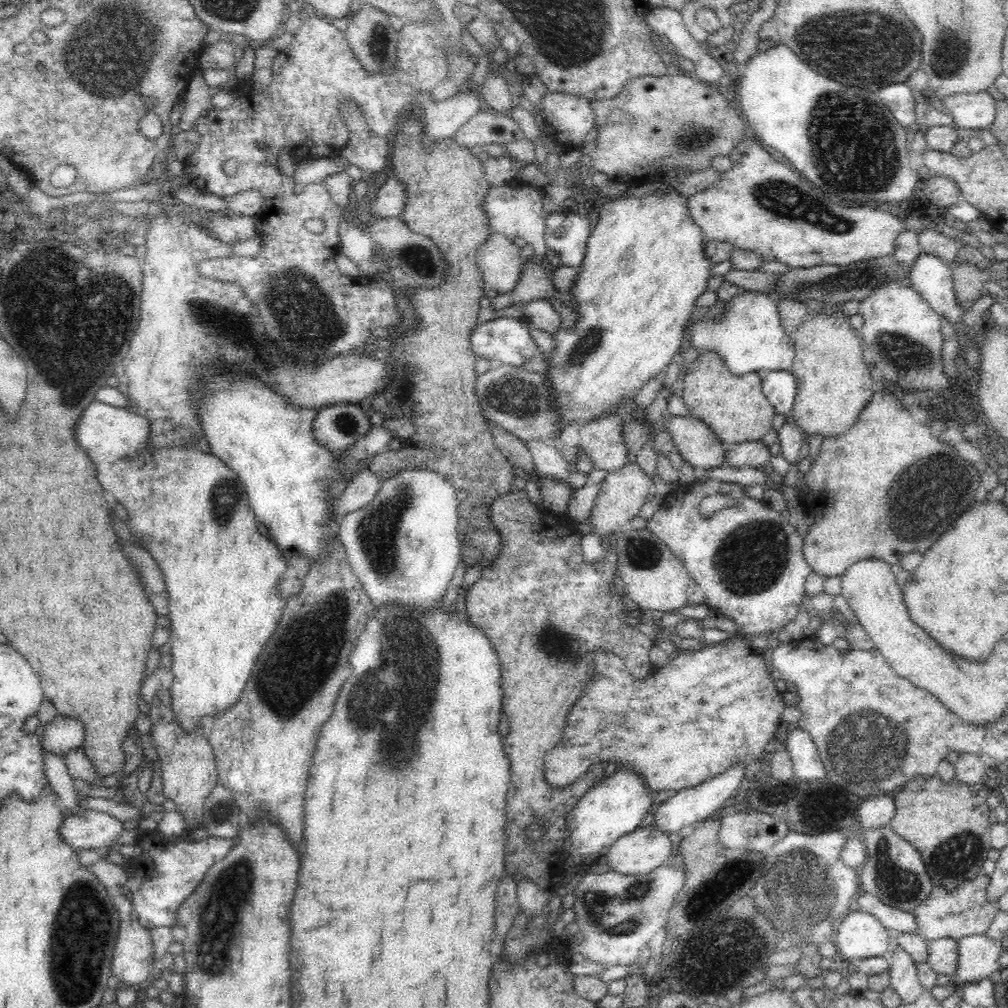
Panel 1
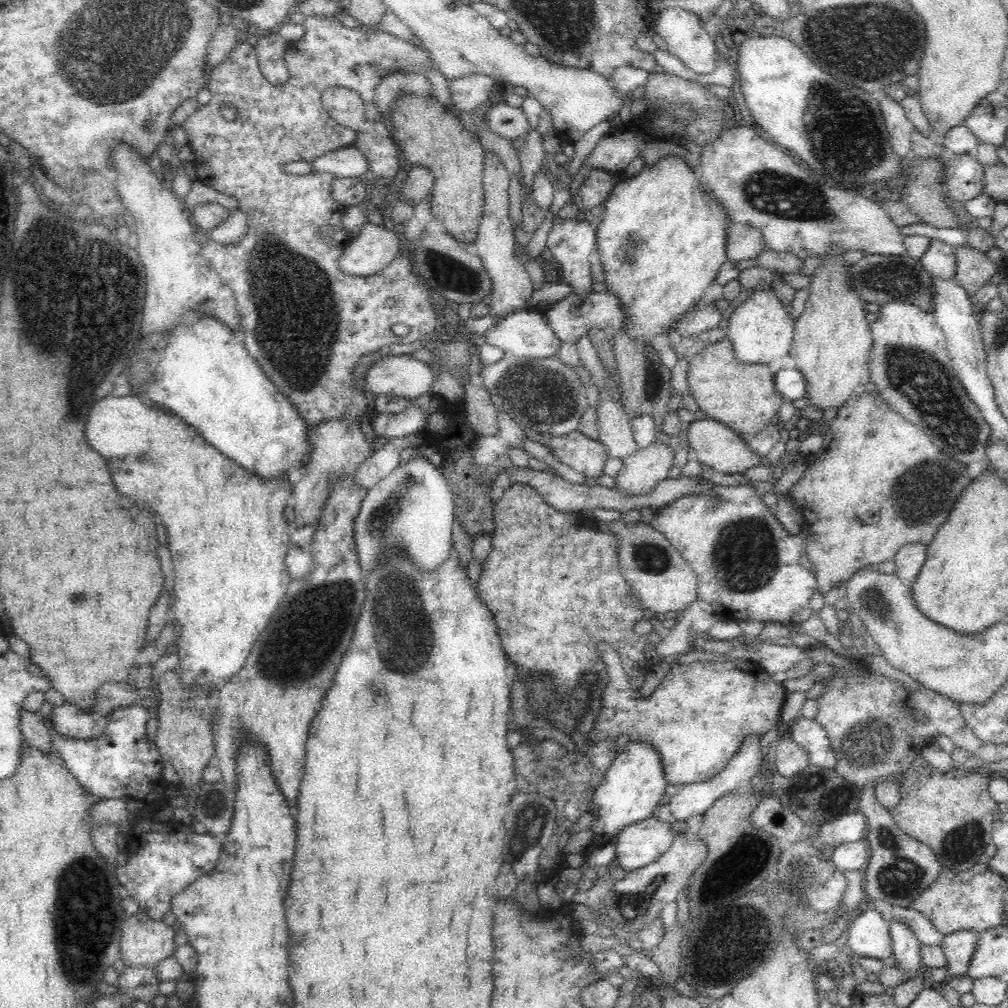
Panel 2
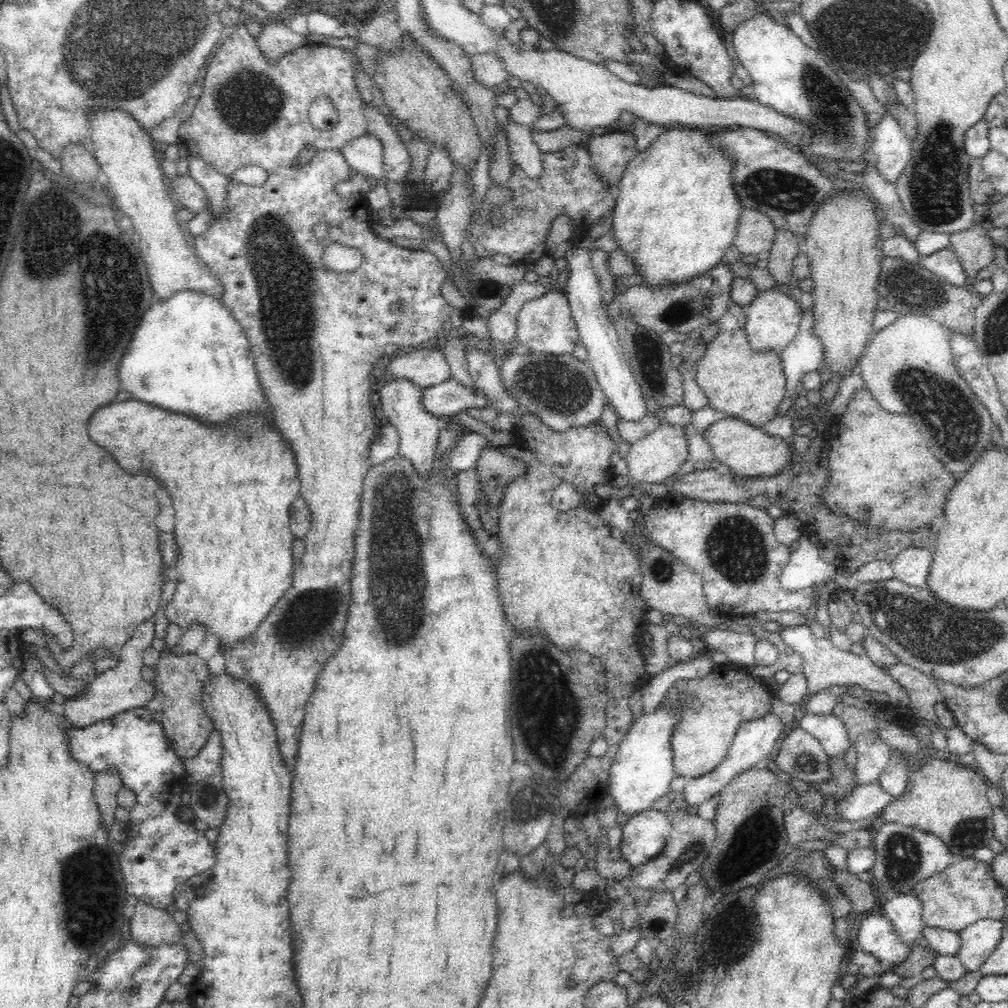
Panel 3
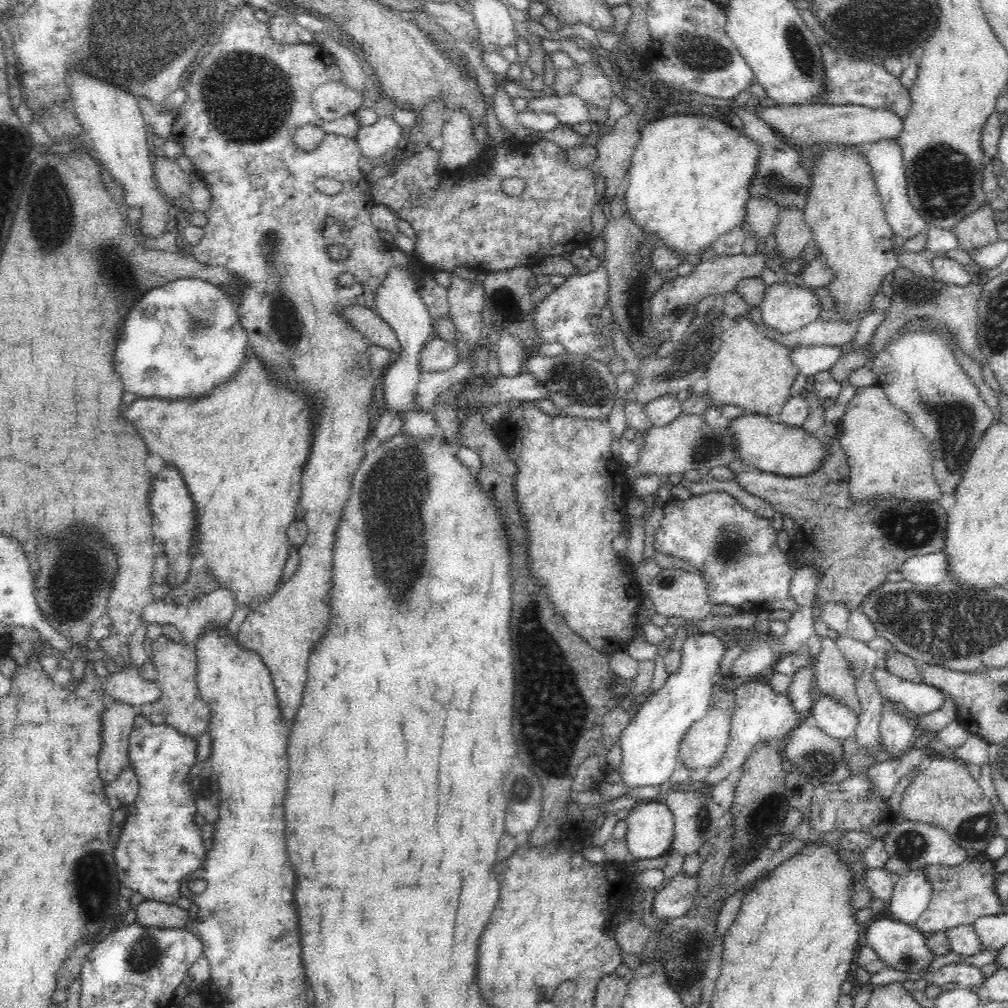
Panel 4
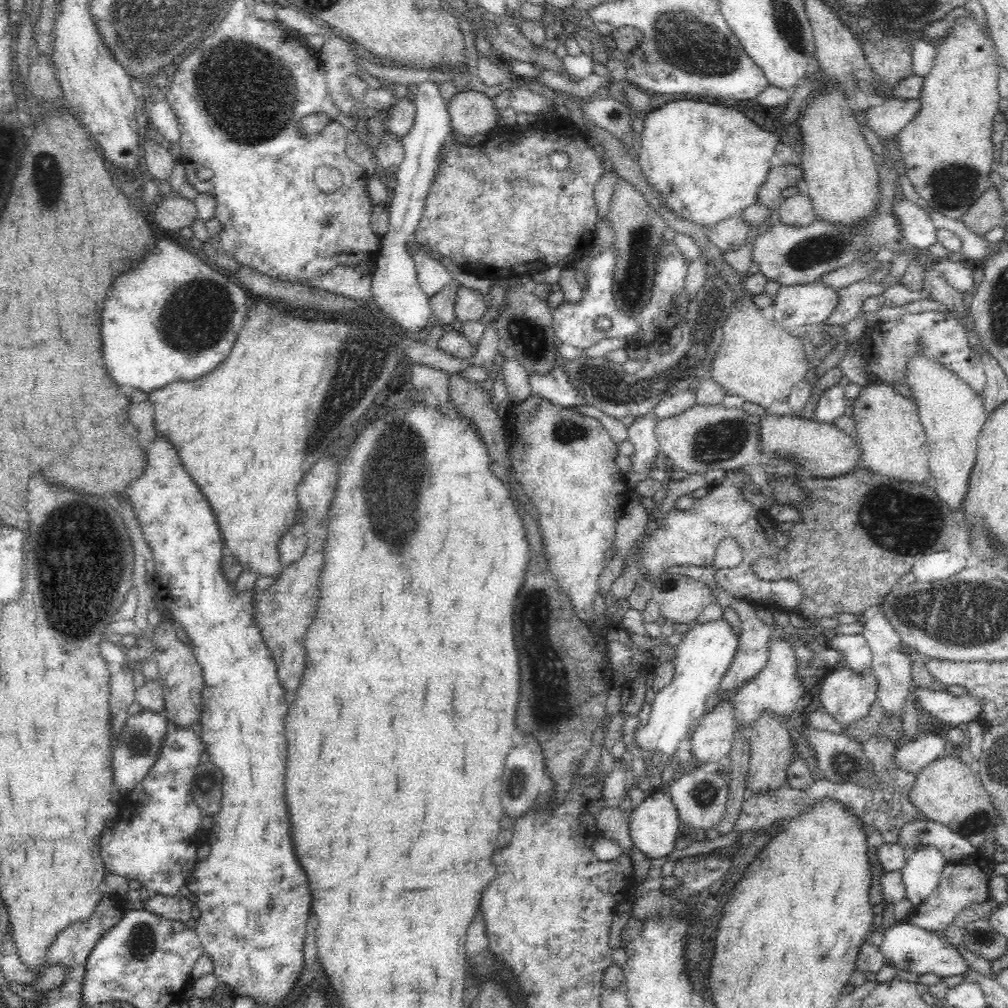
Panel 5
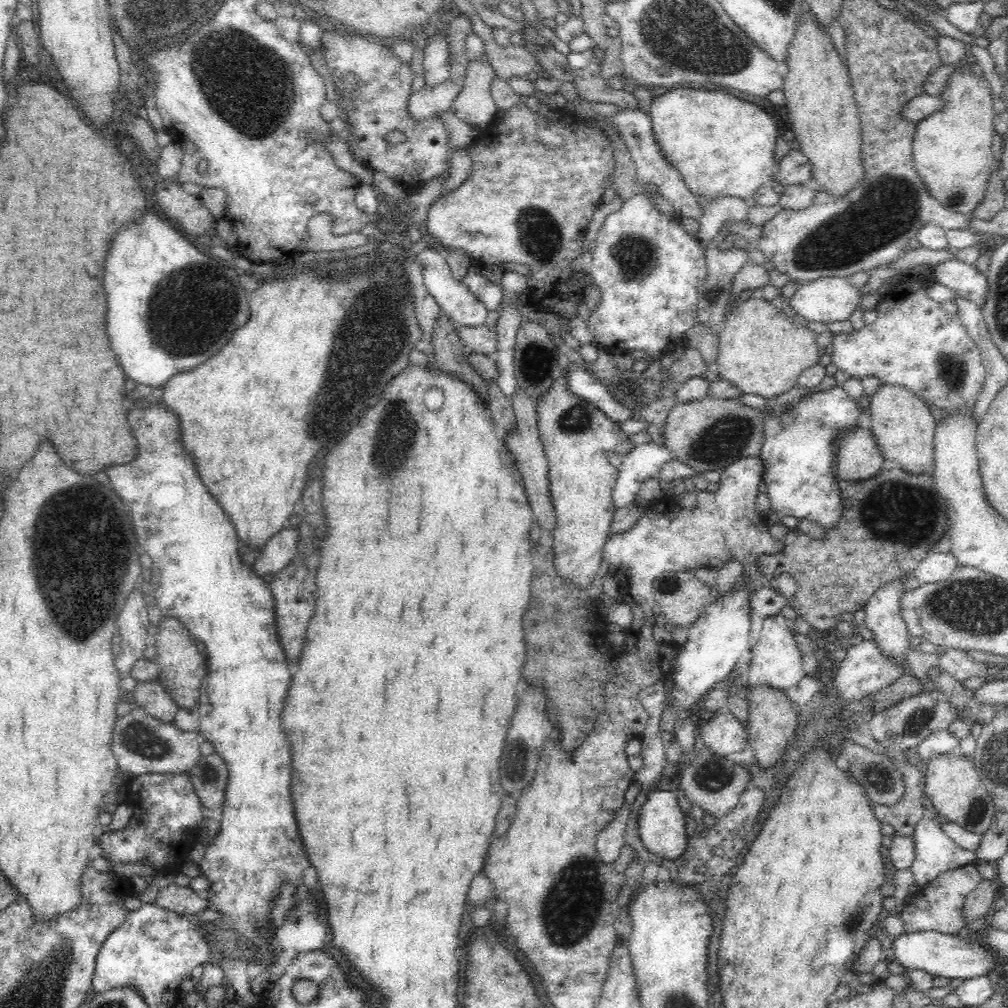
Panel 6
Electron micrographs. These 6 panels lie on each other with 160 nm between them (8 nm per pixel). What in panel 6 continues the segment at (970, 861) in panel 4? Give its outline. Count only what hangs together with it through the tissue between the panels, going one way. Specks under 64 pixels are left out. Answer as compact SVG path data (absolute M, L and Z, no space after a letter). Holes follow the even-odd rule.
M974 860L971 864L939 874L924 888L918 888L910 902L901 911L905 932L933 930L942 934L954 935L958 927L958 913L962 911L964 900L978 888L982 879L976 867L976 860Z

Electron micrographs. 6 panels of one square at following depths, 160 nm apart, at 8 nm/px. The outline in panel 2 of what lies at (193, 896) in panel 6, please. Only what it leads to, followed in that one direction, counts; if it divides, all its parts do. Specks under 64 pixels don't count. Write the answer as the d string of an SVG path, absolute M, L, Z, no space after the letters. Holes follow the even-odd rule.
M138 911L134 915L126 916L122 923L120 941L120 956L126 967L153 968L164 958L171 956L175 951L174 929L163 921L152 920L145 912Z

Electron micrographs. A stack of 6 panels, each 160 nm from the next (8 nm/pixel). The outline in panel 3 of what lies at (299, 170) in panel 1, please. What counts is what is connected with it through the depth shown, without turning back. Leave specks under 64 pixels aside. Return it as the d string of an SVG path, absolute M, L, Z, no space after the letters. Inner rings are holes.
M366 132L364 136L349 140L341 146L340 153L352 172L363 174L374 183L384 176L383 154L380 139Z

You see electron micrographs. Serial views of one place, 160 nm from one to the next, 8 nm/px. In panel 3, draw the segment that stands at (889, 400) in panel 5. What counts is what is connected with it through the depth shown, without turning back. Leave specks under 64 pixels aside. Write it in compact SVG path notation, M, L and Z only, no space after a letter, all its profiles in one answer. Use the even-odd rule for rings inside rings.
M858 390L847 404L846 412L838 418L836 438L830 438L828 450L828 482L818 497L822 505L837 516L856 521L871 532L917 531L930 528L934 518L945 510L946 496L958 482L940 460L922 442L915 423L902 414L894 414L880 407L868 390Z

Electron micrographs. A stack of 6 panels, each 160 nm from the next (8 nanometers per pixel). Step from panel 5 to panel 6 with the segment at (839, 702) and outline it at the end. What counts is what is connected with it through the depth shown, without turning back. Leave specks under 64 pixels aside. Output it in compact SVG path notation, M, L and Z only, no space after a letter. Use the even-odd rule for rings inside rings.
M859 638L855 645L847 648L846 655L843 655L840 663L836 667L836 674L834 673L832 686L837 694L837 700L843 702L842 704L849 704L850 702L860 702L862 698L872 696L879 690L891 685L899 676L902 676L907 671L907 661L901 663L892 661L888 657L884 657L882 652L878 651L872 638Z

